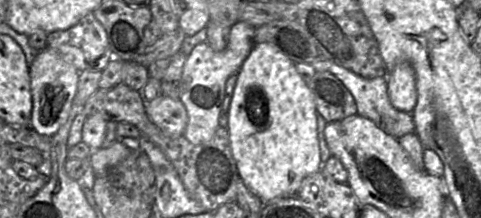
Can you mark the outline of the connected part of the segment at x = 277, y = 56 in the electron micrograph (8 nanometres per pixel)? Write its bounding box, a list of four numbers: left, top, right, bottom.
[228,43,322,202]

